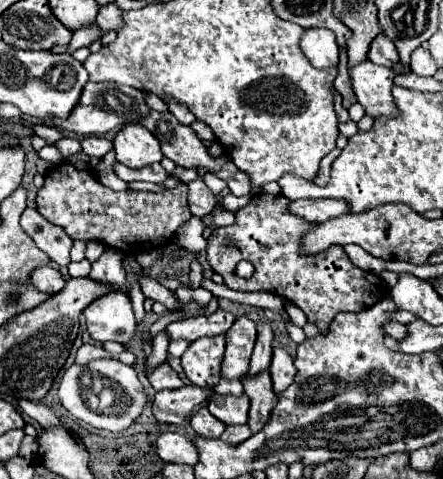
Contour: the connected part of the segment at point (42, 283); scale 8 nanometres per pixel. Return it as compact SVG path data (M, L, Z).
M41 266L41 268L35 268L31 274L29 274L29 282L41 290L41 292L47 292L47 294L57 294L59 290L63 290L65 286L65 280L61 278L59 270L55 270L53 266Z

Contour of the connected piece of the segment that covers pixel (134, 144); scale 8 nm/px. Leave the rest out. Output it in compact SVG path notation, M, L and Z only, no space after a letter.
M129 124L119 130L113 140L113 146L117 160L129 168L145 168L163 160L163 152L159 148L157 138L141 124Z

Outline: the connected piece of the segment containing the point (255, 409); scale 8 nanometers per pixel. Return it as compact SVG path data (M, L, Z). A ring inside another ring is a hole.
M269 372L265 374L259 374L257 378L249 378L243 382L243 388L245 388L245 394L249 396L251 400L251 408L249 408L249 428L253 432L259 432L265 422L269 420L271 416L271 410L275 408L277 404L277 394L273 392L273 386L271 386L271 376Z

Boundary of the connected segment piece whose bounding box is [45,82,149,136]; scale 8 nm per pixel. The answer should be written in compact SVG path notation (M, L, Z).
M87 82L85 88L81 90L81 98L77 102L77 106L71 110L71 114L67 118L47 118L45 124L47 126L57 126L69 132L77 132L77 134L87 134L87 136L99 136L99 134L107 134L113 128L117 128L119 124L131 122L137 116L145 116L149 112L145 100L143 100L143 92L131 86L117 86L113 82Z

